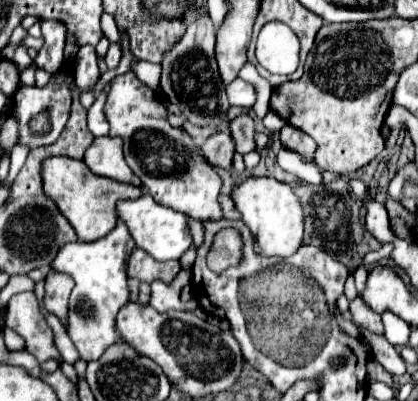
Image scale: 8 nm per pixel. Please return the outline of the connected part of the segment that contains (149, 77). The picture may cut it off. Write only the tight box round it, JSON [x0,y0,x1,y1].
[131,61,165,97]

